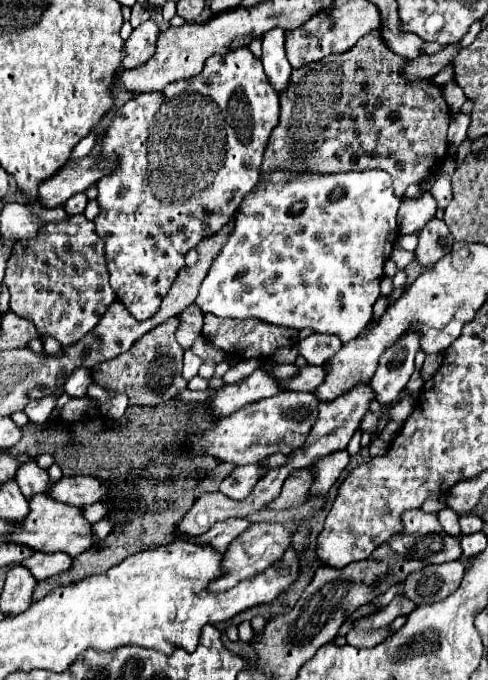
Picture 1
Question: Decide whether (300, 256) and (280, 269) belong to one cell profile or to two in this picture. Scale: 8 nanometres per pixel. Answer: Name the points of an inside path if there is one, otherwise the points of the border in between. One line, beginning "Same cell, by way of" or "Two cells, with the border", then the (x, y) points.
Same cell, by way of (294, 268)

